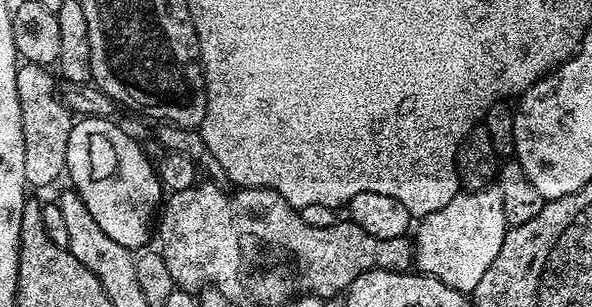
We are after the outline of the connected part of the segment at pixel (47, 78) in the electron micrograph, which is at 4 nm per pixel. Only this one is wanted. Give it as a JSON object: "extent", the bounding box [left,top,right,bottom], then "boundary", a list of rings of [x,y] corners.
{"extent":[17,62,72,188],"boundary":[[[24,62],[17,73],[17,101],[21,101],[21,129],[25,137],[25,181],[28,188],[47,187],[67,169],[72,112],[63,104],[56,76],[46,66]]]}

